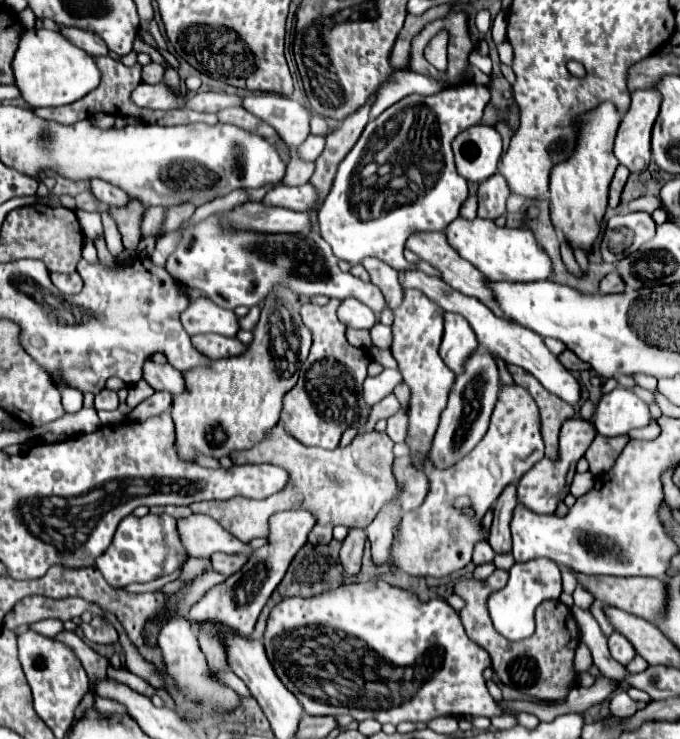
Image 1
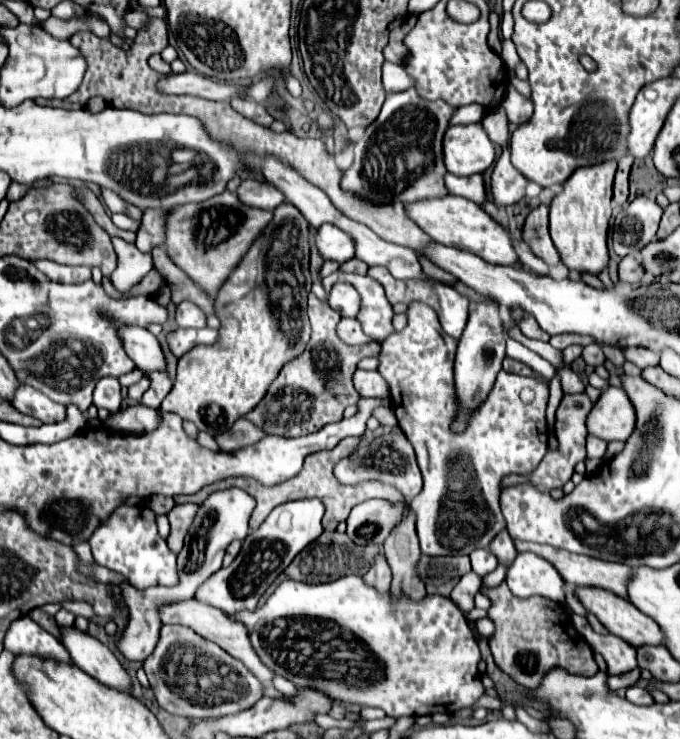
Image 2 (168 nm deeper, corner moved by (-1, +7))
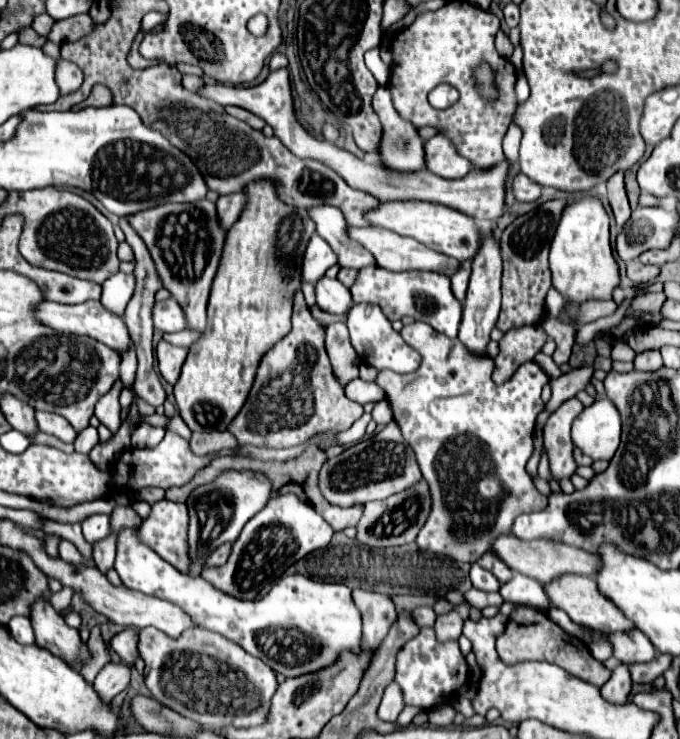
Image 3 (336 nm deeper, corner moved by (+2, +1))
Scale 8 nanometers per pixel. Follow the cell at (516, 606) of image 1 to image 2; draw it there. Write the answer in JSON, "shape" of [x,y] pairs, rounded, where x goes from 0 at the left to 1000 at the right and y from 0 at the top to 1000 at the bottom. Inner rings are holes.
{"shape":[[[765,748],[744,775],[744,789],[759,808],[797,805],[829,816],[829,786],[821,773],[785,748]]]}

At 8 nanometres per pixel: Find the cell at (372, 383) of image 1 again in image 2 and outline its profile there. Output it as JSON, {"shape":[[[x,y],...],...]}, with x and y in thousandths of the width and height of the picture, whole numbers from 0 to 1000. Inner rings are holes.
{"shape":[[[524,502],[521,505],[521,524],[532,537],[571,537],[571,518],[556,502]]]}

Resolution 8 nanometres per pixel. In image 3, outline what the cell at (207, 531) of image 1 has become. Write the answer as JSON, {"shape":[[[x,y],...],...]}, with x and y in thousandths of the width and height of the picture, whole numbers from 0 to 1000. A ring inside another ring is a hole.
{"shape":[[[231,678],[222,697],[204,713],[204,727],[246,762],[263,773],[275,773],[275,686],[272,681]]]}

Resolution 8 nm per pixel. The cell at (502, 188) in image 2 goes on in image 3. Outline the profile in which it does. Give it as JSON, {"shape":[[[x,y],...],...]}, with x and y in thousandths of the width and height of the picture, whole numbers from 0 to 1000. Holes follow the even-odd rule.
{"shape":[[[760,234],[754,240],[754,253],[751,256],[754,256],[754,267],[760,272],[772,272],[772,275],[775,272],[790,272],[793,264],[796,264],[796,253],[769,234]]]}

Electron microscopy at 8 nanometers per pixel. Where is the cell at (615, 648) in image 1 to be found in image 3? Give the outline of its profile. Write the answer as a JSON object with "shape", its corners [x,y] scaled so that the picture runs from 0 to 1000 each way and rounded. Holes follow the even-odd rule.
{"shape":[[[919,897],[907,900],[899,908],[896,922],[884,930],[884,940],[896,949],[896,951],[919,951],[928,935],[928,916],[925,916],[925,903]]]}

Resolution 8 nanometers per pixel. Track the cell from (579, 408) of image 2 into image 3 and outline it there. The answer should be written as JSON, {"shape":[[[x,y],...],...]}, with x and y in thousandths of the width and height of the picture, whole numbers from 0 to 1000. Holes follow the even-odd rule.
{"shape":[[[843,537],[831,543],[816,559],[810,559],[810,564],[801,572],[799,597],[804,605],[807,637],[813,651],[837,648],[849,635],[849,627],[843,621],[846,602],[840,594],[840,575],[854,556],[857,556],[857,545]]]}

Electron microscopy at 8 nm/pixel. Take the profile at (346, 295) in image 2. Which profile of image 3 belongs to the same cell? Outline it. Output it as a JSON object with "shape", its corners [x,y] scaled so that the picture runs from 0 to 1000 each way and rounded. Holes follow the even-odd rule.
{"shape":[[[484,375],[469,378],[463,386],[463,399],[466,399],[466,413],[490,426],[507,426],[519,413],[516,394],[496,378]]]}

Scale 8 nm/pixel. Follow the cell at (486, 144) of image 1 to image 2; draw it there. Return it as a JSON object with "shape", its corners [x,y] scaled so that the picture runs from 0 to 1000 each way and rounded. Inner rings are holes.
{"shape":[[[709,166],[668,169],[656,175],[650,191],[653,223],[665,237],[697,237],[726,221],[726,196]]]}

